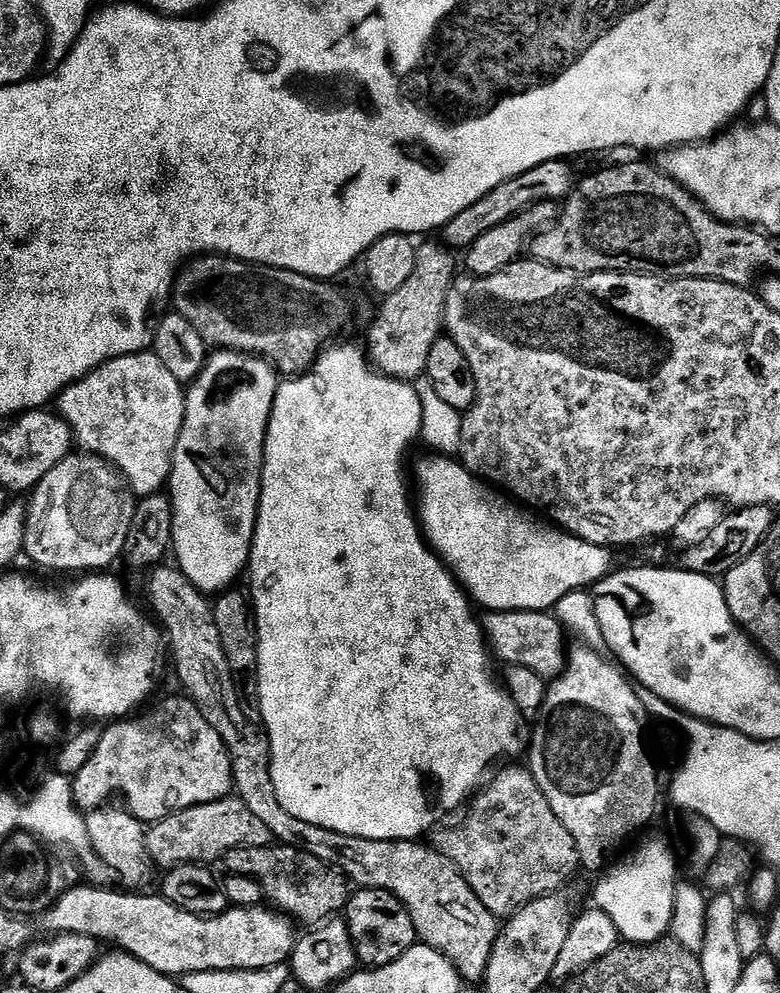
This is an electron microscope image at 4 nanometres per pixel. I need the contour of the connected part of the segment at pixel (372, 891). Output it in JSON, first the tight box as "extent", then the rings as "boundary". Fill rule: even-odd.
{"extent":[346,888,418,968],"boundary":[[[361,888],[349,895],[346,919],[357,961],[364,968],[381,968],[394,962],[418,942],[414,922],[404,904],[384,888]]]}

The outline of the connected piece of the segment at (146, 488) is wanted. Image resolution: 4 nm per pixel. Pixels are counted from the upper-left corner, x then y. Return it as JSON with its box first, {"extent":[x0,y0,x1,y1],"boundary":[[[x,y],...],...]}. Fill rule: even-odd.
{"extent":[58,351,186,497],"boundary":[[[151,351],[135,352],[132,356],[119,356],[113,360],[108,360],[101,366],[96,368],[90,374],[86,374],[81,380],[76,380],[72,385],[58,397],[59,415],[63,416],[64,421],[72,428],[72,434],[77,445],[80,444],[85,453],[93,456],[101,456],[103,460],[107,460],[108,463],[114,464],[118,467],[118,471],[121,476],[124,477],[129,489],[137,497],[152,496],[154,493],[161,491],[168,483],[168,476],[172,473],[172,459],[174,458],[174,450],[176,449],[176,443],[178,442],[178,434],[182,430],[182,422],[184,421],[184,410],[186,407],[186,401],[184,401],[184,388],[185,385],[178,378],[174,378],[174,374],[170,374],[170,370],[166,370],[166,366],[162,366],[162,362]]]}

